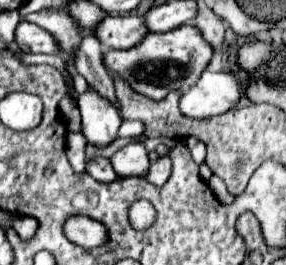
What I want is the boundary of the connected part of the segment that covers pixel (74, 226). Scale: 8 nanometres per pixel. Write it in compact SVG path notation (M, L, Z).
M69 216L65 220L65 236L83 248L95 248L107 242L107 232L103 224L91 220L91 218L81 218L81 216Z

